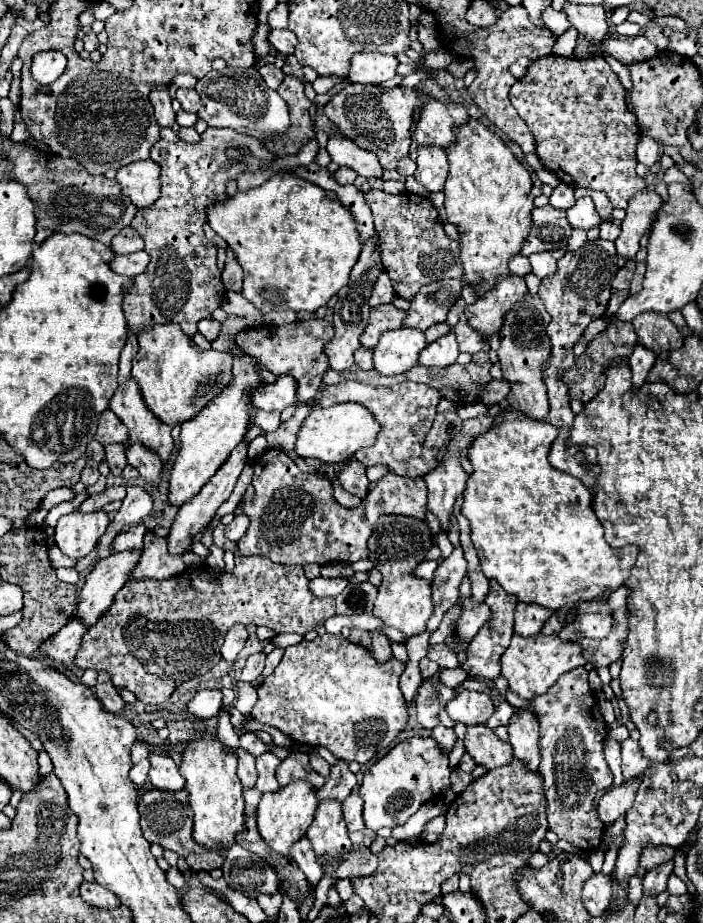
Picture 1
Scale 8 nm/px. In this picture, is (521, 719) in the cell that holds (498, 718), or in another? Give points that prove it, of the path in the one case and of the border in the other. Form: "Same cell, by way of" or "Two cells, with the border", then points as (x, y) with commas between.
Two cells, with the border (507, 726), (508, 722), (510, 721), (510, 718), (512, 717), (512, 714), (514, 714), (515, 712), (515, 708)

